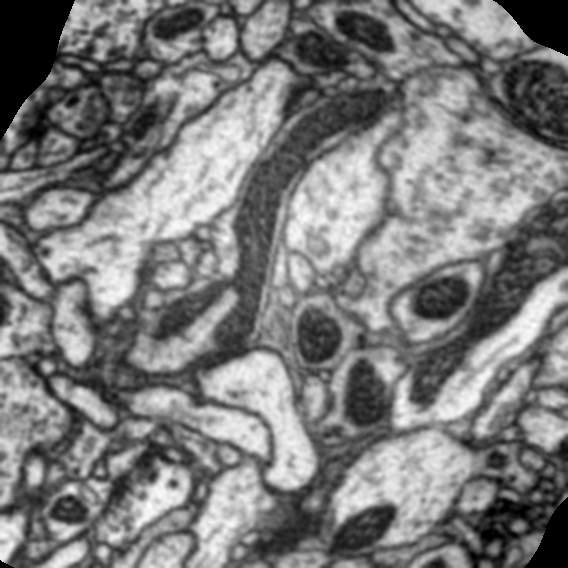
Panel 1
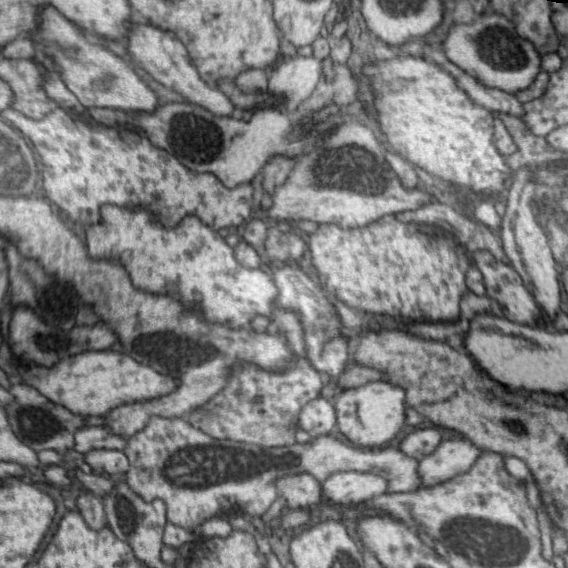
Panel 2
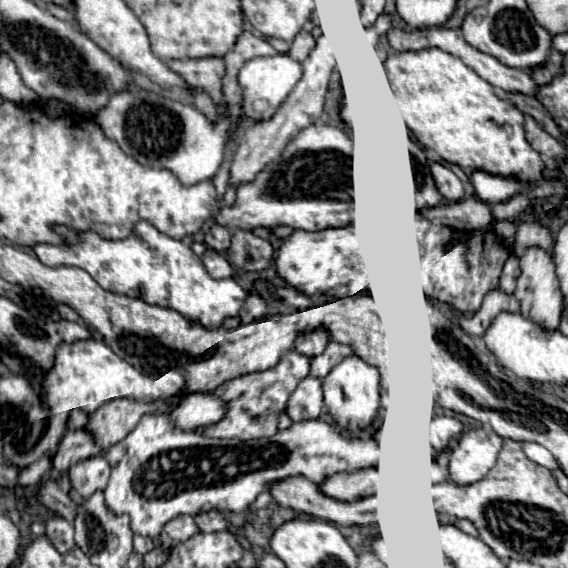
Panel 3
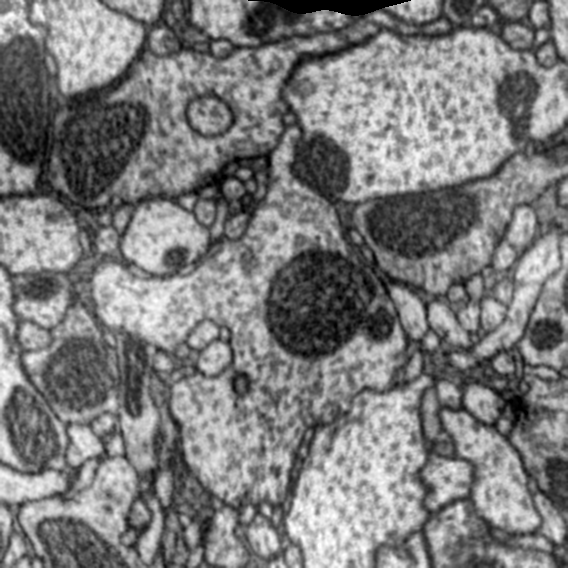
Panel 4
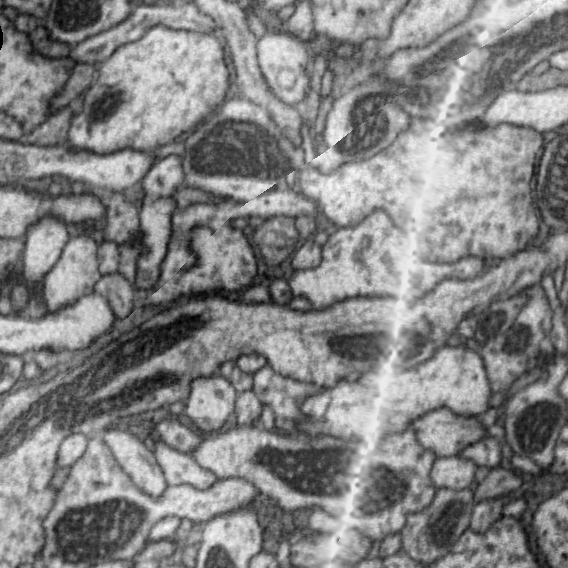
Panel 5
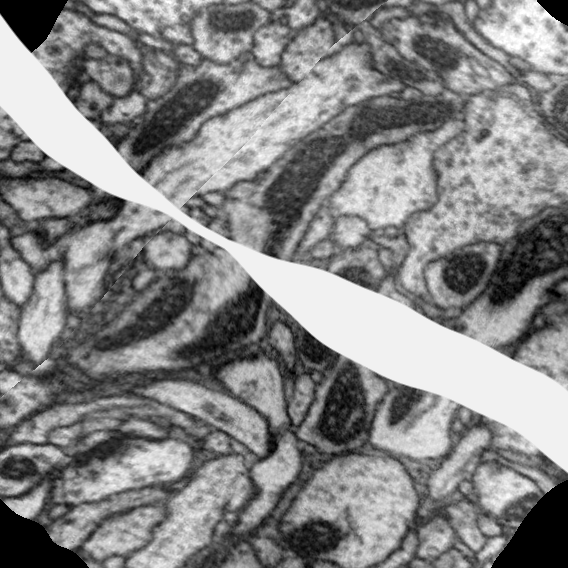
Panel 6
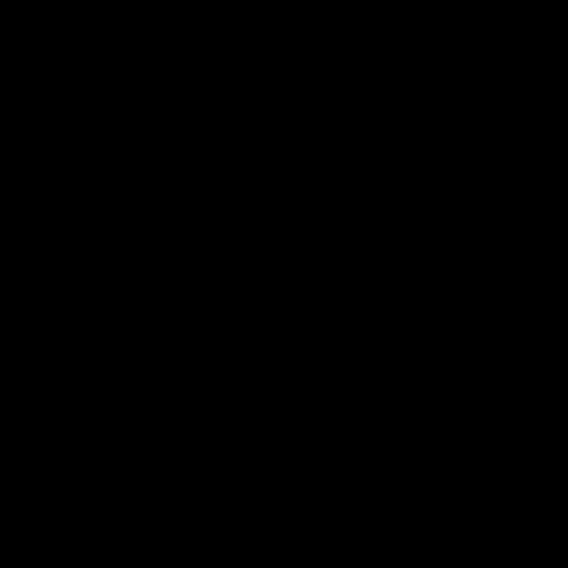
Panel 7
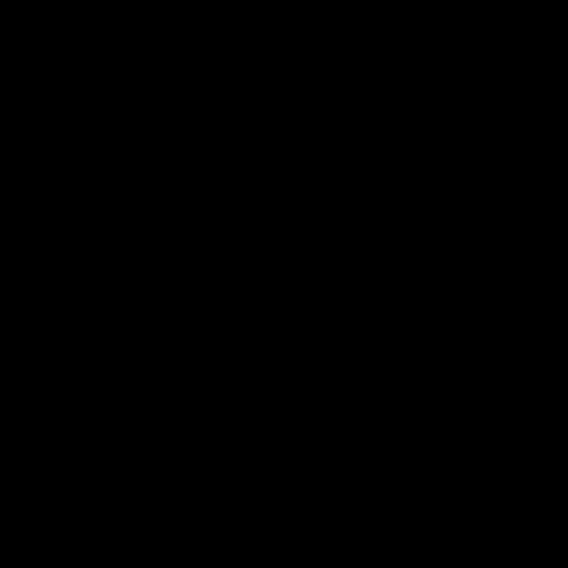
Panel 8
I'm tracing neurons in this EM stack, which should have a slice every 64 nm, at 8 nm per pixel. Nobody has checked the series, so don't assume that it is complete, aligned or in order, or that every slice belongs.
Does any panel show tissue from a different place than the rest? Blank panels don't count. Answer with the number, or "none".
4

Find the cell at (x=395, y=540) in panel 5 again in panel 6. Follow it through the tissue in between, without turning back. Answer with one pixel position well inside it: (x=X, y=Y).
(x=188, y=55)

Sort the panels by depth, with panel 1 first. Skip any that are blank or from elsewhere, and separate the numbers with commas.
1, 6, 5, 3, 2

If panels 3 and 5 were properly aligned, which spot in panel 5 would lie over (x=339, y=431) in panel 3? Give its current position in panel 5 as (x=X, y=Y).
(x=218, y=437)

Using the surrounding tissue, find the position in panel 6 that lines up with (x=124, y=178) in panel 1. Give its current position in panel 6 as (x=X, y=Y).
(x=140, y=154)

